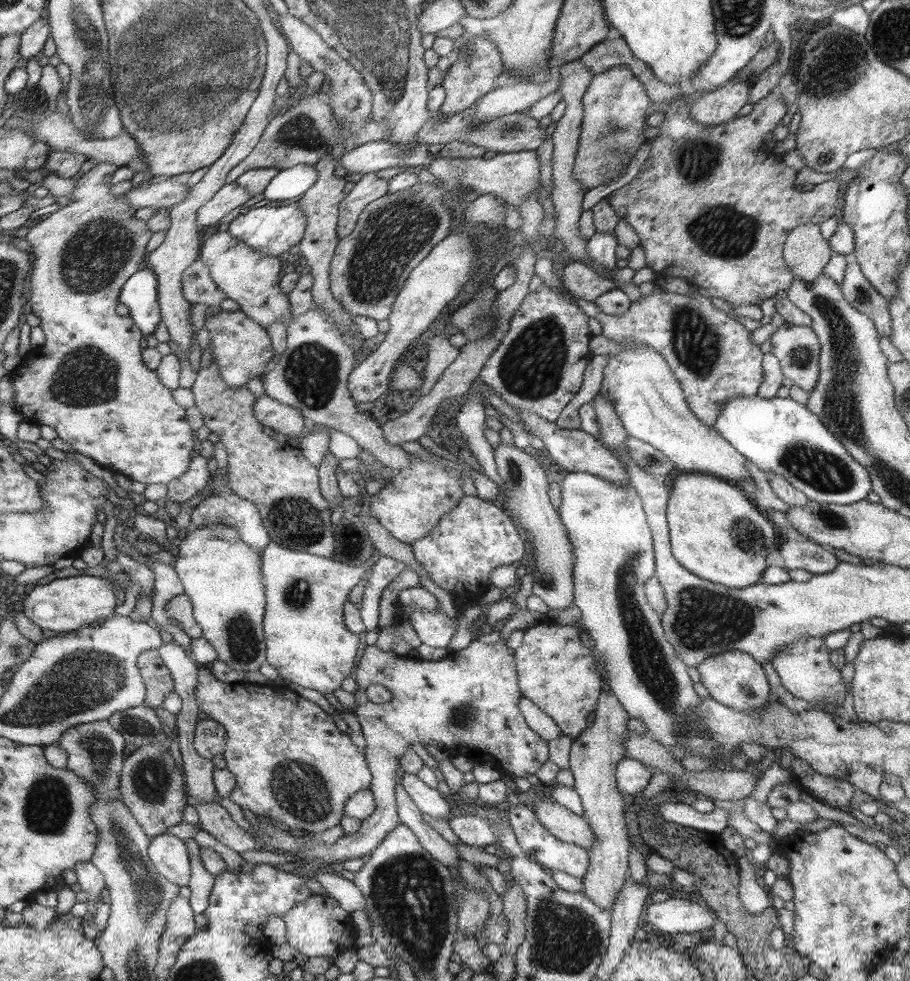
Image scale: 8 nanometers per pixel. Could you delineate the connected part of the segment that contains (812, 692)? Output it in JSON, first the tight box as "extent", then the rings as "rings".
{"extent":[771,638,846,706],"rings":[[[804,638],[800,642],[792,642],[792,646],[784,647],[771,663],[781,678],[782,686],[796,698],[812,703],[838,702],[842,706],[846,698],[846,684],[842,680],[842,672],[830,664],[830,654],[823,638]]]}

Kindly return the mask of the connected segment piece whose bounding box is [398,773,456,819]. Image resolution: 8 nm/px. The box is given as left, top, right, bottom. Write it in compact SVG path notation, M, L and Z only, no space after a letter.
M406 773L402 776L402 782L398 782L398 784L405 788L422 814L426 813L434 818L448 819L456 813L452 805L448 805L446 796L440 794L437 788L428 787L417 775Z

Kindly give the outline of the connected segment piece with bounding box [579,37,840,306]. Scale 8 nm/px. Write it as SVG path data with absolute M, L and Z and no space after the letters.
M620 37L616 40L603 41L593 48L584 56L579 59L579 62L587 66L590 69L590 73L598 75L607 72L608 69L616 65L626 65L631 72L635 75L636 79L639 79L643 83L643 86L647 87L647 92L653 103L658 103L665 106L663 114L656 119L658 127L660 127L661 133L656 138L652 138L650 156L645 163L645 170L640 171L638 176L629 184L621 187L620 189L613 191L606 197L606 200L610 203L610 206L615 210L618 217L624 217L626 222L634 228L636 234L640 238L639 245L642 246L646 256L645 260L647 266L650 267L658 278L665 278L667 276L679 276L689 281L691 285L696 285L702 292L707 293L710 297L720 298L729 304L746 304L754 305L756 301L760 299L771 299L780 292L780 290L787 291L793 284L795 277L792 272L788 270L783 257L784 243L788 240L788 235L801 224L822 224L826 222L828 218L834 216L836 212L836 206L838 206L838 196L840 196L840 182L838 180L830 179L829 181L822 182L814 186L813 190L808 192L798 192L792 188L794 184L794 176L796 172L794 169L789 168L786 164L782 164L782 160L774 158L772 154L766 154L764 152L764 140L768 136L769 132L772 132L778 124L784 123L788 120L788 104L784 103L781 99L780 93L773 95L772 93L763 100L758 101L752 111L743 117L734 118L726 123L722 123L720 126L720 136L710 136L710 129L705 129L705 125L697 124L697 122L690 115L690 108L687 104L679 102L681 98L684 98L680 86L668 85L655 75L655 72L642 60L634 57L634 52L630 51L630 48L626 45L625 40Z

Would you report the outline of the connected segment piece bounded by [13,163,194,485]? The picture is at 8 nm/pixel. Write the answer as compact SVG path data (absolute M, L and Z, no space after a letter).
M102 163L93 170L84 175L79 182L77 190L72 198L72 203L61 207L58 211L52 213L46 220L34 226L28 235L27 240L32 244L32 256L35 267L30 284L32 287L32 299L30 304L34 314L41 318L41 325L47 332L47 343L42 348L32 349L31 353L24 359L23 363L16 368L14 372L14 386L16 389L15 404L23 412L25 417L35 424L47 424L57 431L57 434L66 443L71 444L78 454L86 460L97 461L111 470L119 471L121 474L129 476L133 481L142 482L142 484L168 484L176 478L182 476L190 468L192 460L192 448L194 448L194 436L192 428L186 422L186 412L182 405L178 406L172 390L167 386L162 386L157 372L152 372L150 368L144 366L142 360L142 332L134 318L120 314L121 294L127 282L138 272L140 265L146 263L147 242L151 240L154 233L146 225L146 221L135 218L135 206L131 203L120 203L116 194L113 194L113 187L110 186L110 180L114 174L120 170L120 166L115 163Z

